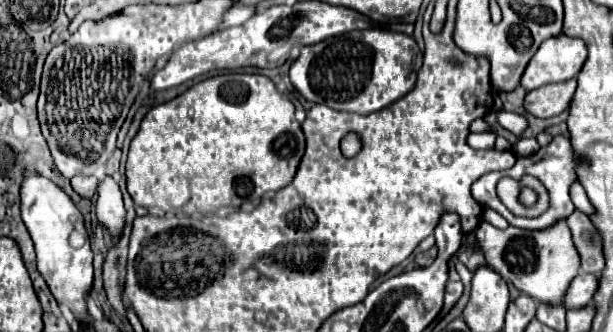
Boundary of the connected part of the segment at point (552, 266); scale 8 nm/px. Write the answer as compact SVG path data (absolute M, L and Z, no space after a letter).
M567 219L557 221L551 225L551 229L541 231L525 231L519 227L507 227L501 231L487 221L481 221L475 235L483 255L489 259L489 263L493 261L491 267L501 273L505 281L511 281L521 293L539 301L561 303L565 289L581 265L579 251L571 241L571 229L567 229Z

